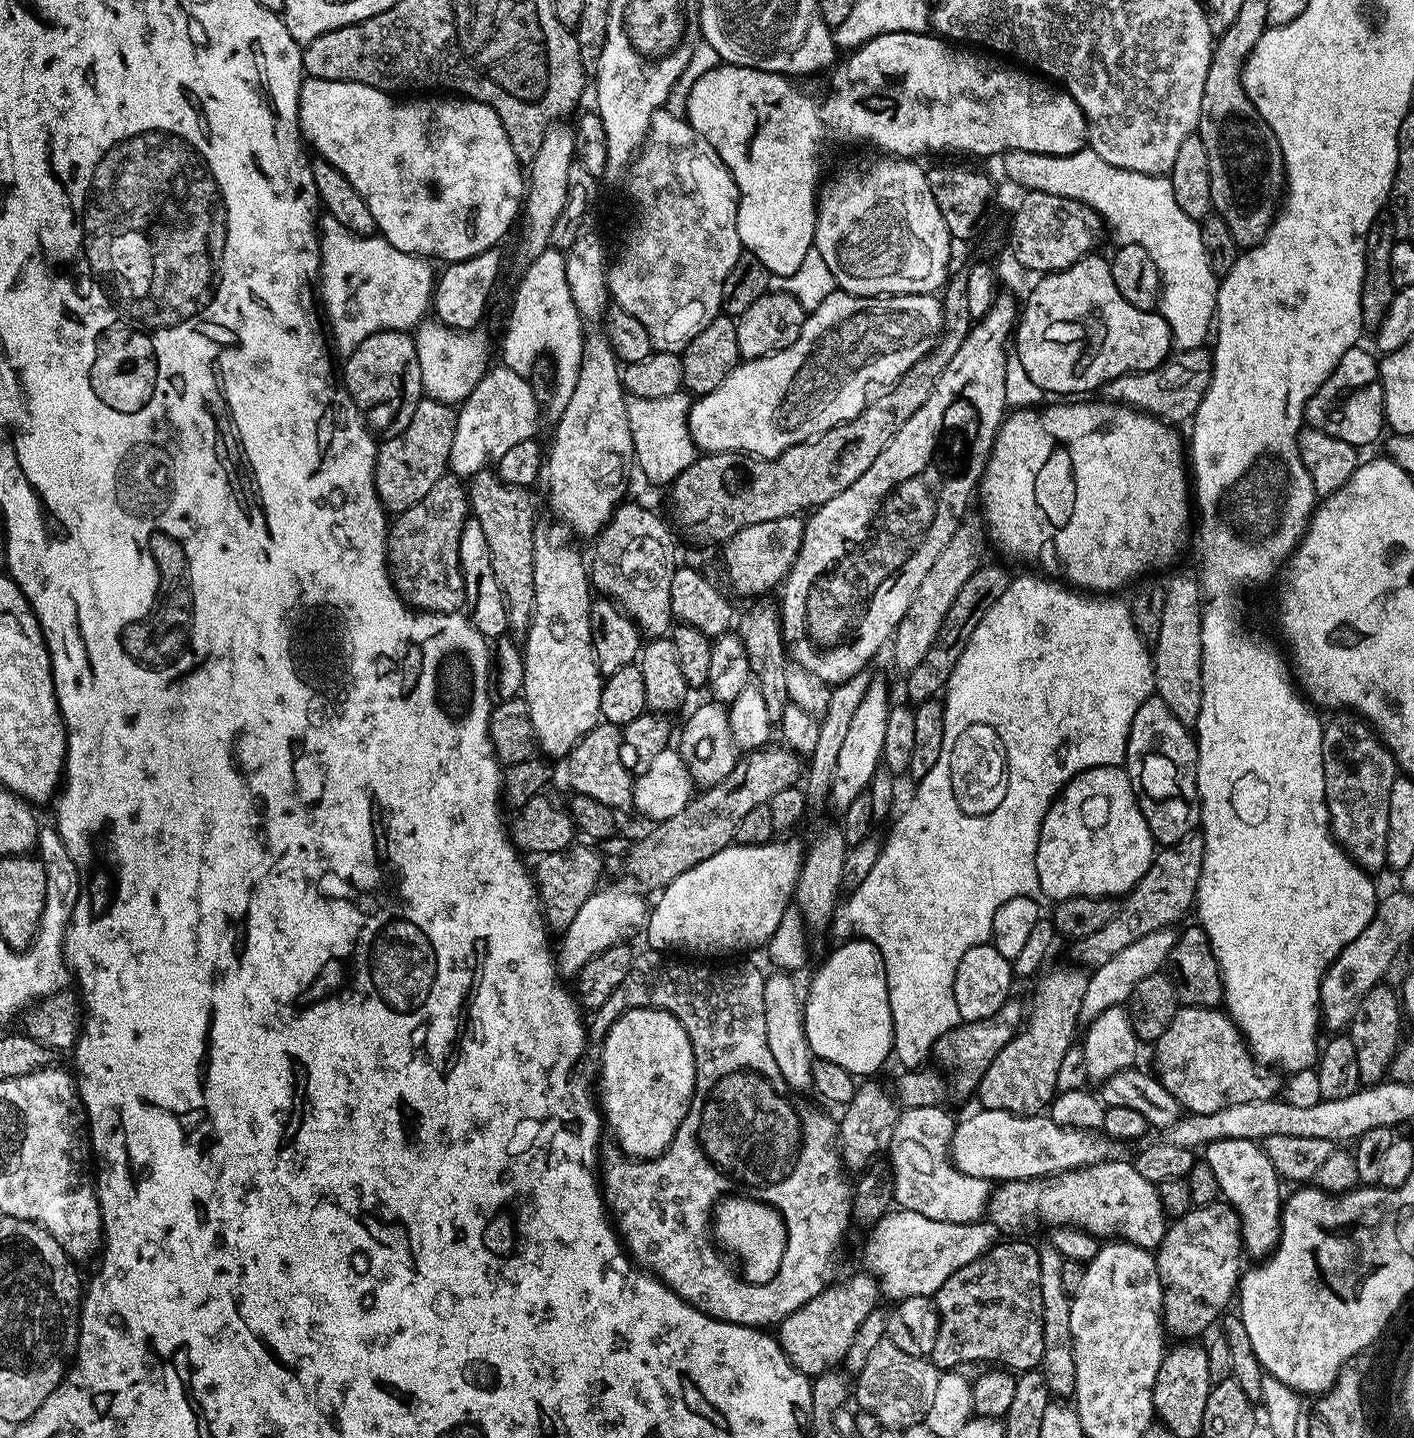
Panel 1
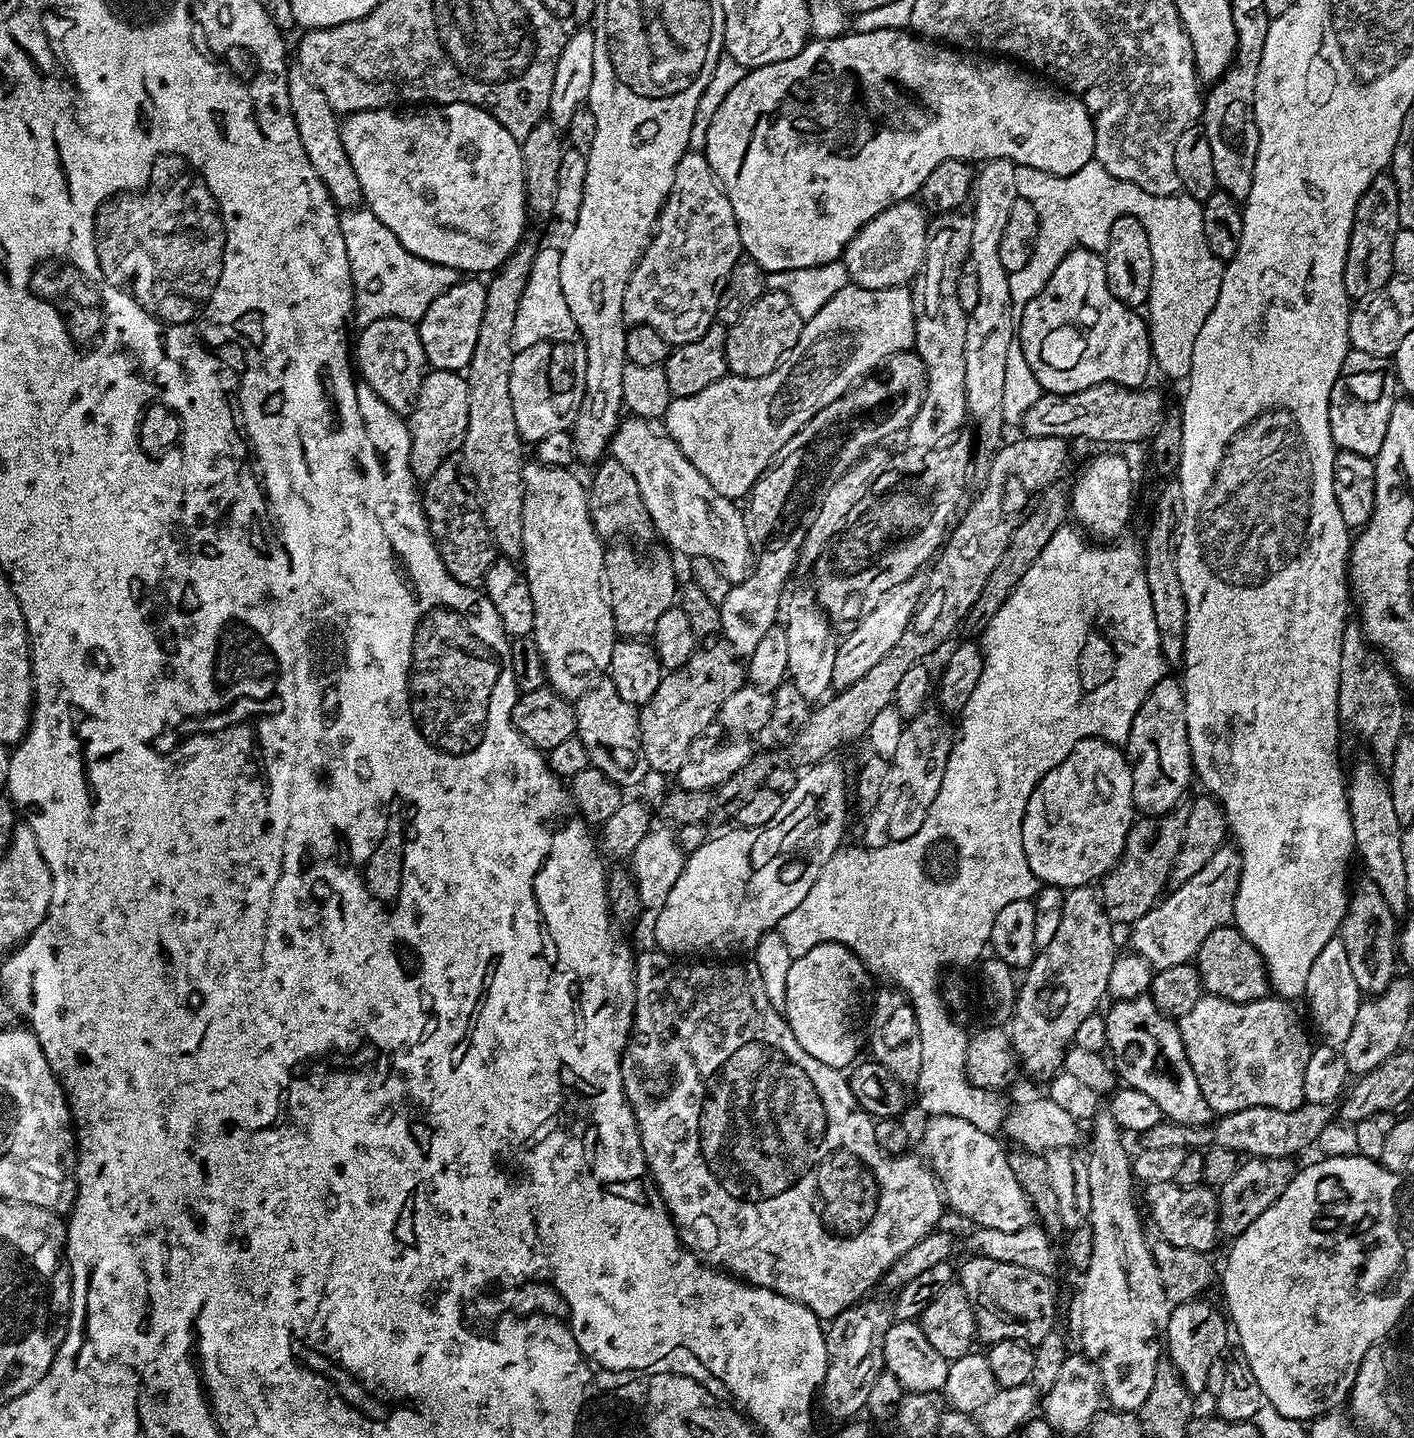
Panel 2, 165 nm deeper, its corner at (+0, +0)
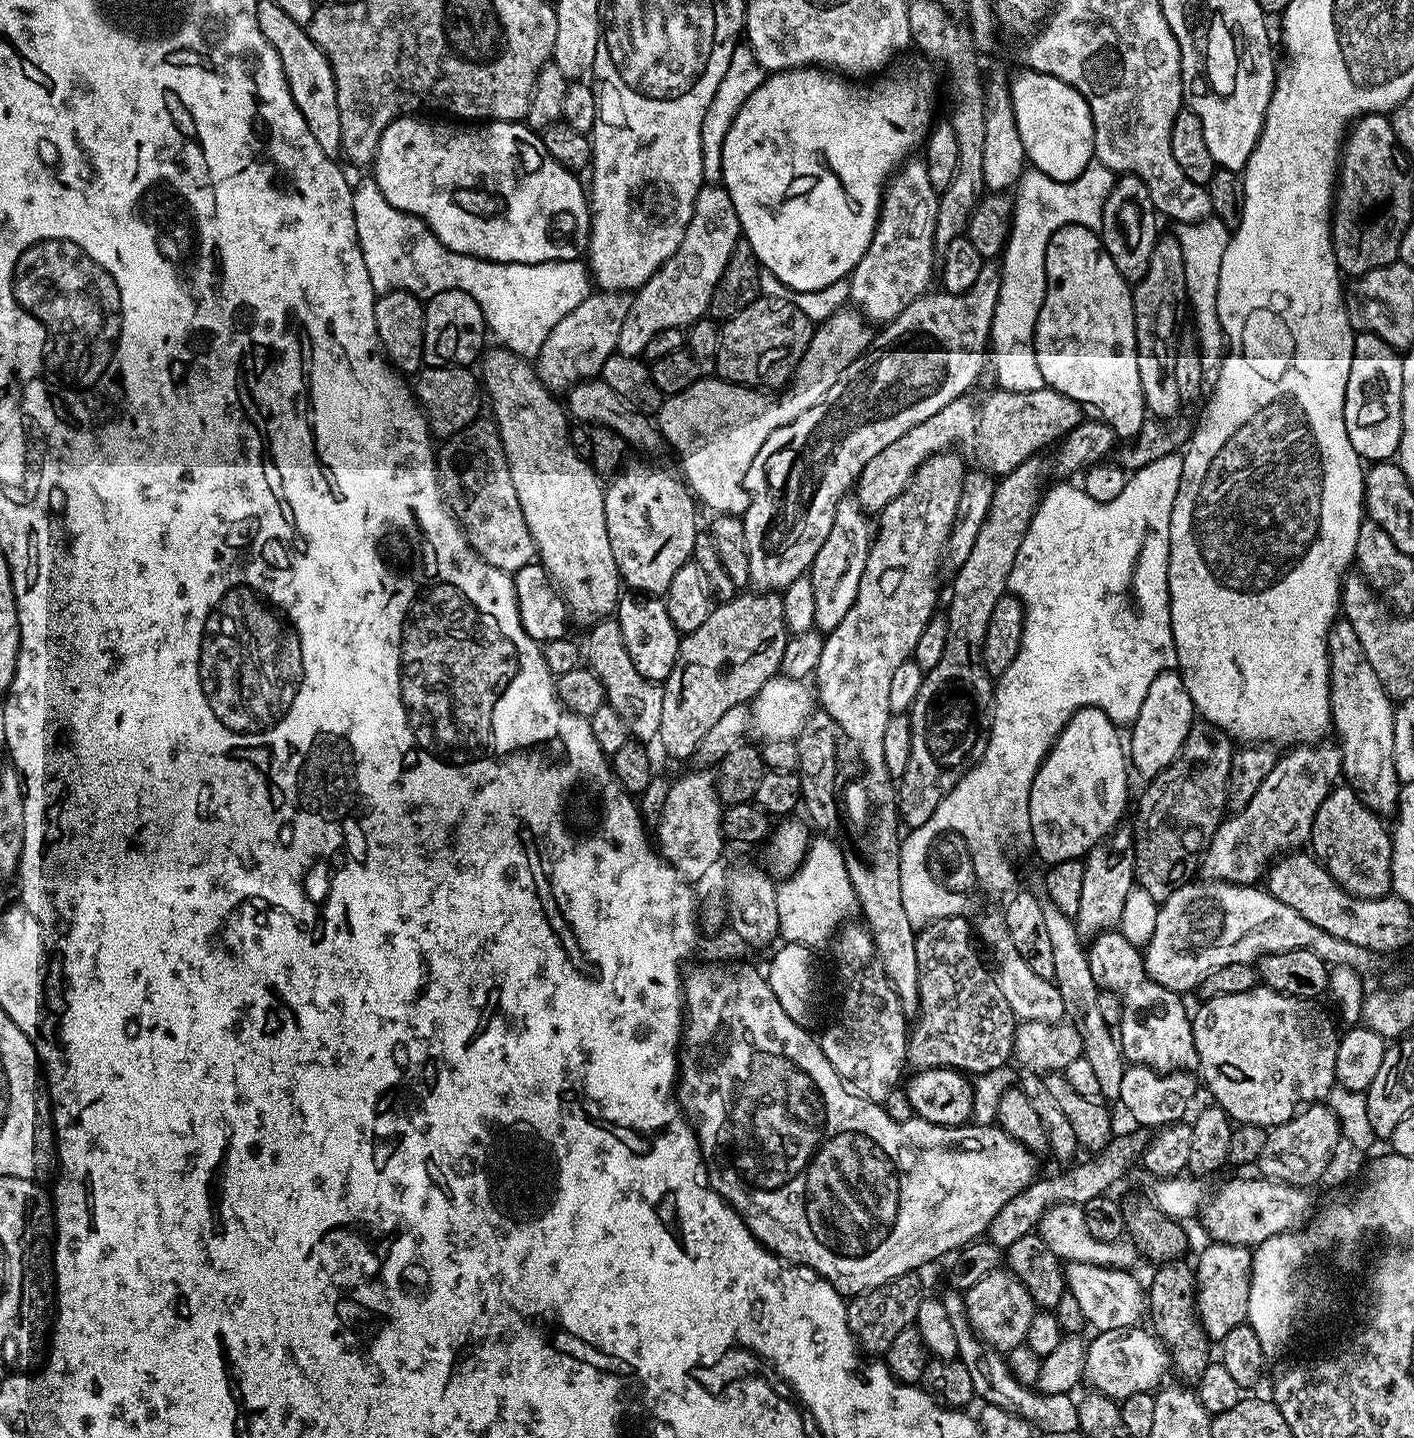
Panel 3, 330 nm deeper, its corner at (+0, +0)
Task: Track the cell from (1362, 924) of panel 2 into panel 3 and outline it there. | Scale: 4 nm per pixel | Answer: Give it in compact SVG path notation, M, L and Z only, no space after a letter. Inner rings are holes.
M1351 786L1333 787L1328 797L1318 806L1318 814L1314 814L1314 826L1310 841L1311 855L1315 856L1324 869L1350 894L1358 898L1378 898L1392 892L1392 837L1384 826L1381 817L1371 812L1360 801L1360 795Z

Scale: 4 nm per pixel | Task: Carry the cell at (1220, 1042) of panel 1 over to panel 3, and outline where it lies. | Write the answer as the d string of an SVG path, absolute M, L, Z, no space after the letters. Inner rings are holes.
M1263 986L1246 990L1246 994L1222 994L1199 1005L1201 1008L1191 1017L1198 1076L1216 1099L1213 1101L1233 1122L1281 1124L1301 1108L1323 1101L1337 1087L1336 1059L1340 1045L1337 1021L1332 1021L1318 1005L1316 1000L1301 1000L1299 996L1287 996Z

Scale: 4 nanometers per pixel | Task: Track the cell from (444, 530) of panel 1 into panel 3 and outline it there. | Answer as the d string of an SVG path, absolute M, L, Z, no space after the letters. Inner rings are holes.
M488 418L477 419L465 426L461 432L447 437L443 444L444 449L441 447L436 457L436 477L440 480L440 494L452 511L453 518L460 523L468 545L490 566L509 574L514 574L522 570L522 566L533 563L537 559L534 538L530 534L530 526L526 526L522 506L518 506L518 494L510 478L500 431L496 429L495 423Z

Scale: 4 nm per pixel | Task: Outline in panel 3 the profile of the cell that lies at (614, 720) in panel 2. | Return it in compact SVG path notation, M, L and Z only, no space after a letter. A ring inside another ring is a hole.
M615 618L599 620L587 629L586 664L602 682L604 699L628 724L628 731L637 741L655 741L662 726L662 698L664 689L657 681L642 678L630 662L630 654L622 640L620 621Z

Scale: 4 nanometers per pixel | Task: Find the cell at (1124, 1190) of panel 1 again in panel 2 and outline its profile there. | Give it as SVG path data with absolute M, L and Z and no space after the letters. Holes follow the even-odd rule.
M1167 1180L1154 1182L1143 1189L1152 1224L1157 1228L1159 1239L1170 1242L1170 1246L1182 1246L1186 1250L1211 1253L1216 1244L1216 1236L1221 1235L1220 1205L1218 1196L1207 1186L1181 1188L1179 1184Z

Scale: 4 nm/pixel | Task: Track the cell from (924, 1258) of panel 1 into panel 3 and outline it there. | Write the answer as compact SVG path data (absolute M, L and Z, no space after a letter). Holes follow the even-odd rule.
M1069 1263L1064 1270L1064 1282L1066 1290L1074 1294L1078 1301L1078 1306L1082 1309L1085 1321L1089 1325L1093 1324L1096 1332L1105 1332L1106 1330L1118 1330L1119 1328L1137 1327L1146 1316L1146 1288L1142 1283L1132 1277L1133 1273L1121 1268L1103 1268L1097 1264L1071 1264Z

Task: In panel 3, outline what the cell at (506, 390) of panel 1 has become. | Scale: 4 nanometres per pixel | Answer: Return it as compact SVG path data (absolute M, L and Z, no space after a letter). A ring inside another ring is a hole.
M596 290L550 330L546 342L542 342L542 350L534 358L536 374L549 392L564 394L581 381L599 377L606 358L616 352L618 334L622 334L622 322L626 322L631 306L627 295Z

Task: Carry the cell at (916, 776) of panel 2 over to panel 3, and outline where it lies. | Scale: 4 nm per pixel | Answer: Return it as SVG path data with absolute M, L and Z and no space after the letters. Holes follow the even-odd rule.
M1044 454L1026 458L1010 474L996 480L996 489L990 502L990 510L982 522L982 530L978 530L978 538L974 538L974 550L955 569L956 577L952 580L952 597L948 600L946 615L948 629L946 630L946 650L942 650L942 658L934 670L924 673L922 690L918 690L918 698L914 698L910 713L910 762L906 765L906 774L898 780L898 816L901 821L908 823L909 829L922 826L938 810L938 802L963 778L969 765L978 763L984 757L988 745L990 731L989 712L992 707L994 691L993 677L988 675L984 665L984 643L986 630L990 626L990 614L998 598L1008 592L1010 570L1014 566L1014 558L1018 554L1018 546L1022 546L1022 538L1030 526L1040 505L1040 498L1045 491L1050 472L1050 460Z

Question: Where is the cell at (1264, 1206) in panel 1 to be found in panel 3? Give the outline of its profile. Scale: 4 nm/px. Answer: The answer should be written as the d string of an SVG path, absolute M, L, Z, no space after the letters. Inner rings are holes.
M1105 930L1087 945L1088 965L1096 987L1116 993L1120 997L1120 1023L1118 1025L1118 1043L1120 1051L1128 1064L1144 1064L1156 1072L1178 1072L1197 1067L1196 1047L1192 1033L1190 1012L1184 1009L1181 993L1171 992L1150 975L1144 967L1146 961L1137 945L1126 942L1118 930Z

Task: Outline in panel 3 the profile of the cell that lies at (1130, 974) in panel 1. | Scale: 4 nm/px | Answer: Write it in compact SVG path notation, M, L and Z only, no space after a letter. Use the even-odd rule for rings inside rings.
M1335 743L1301 744L1277 759L1262 786L1241 812L1220 821L1212 841L1202 853L1205 881L1225 880L1228 884L1252 886L1267 873L1274 858L1300 850L1311 841L1314 814L1341 779L1340 750Z

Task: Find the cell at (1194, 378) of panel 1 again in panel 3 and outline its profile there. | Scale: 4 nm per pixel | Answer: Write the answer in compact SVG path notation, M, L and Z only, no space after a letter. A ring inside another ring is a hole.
M1047 386L1032 393L994 390L981 400L972 399L971 395L960 396L950 402L950 406L942 406L938 414L926 418L926 422L918 422L914 430L902 434L898 442L890 442L886 450L866 462L855 482L858 499L865 512L879 514L892 499L898 498L907 490L916 468L932 455L956 449L965 457L977 456L979 467L999 478L1010 474L1010 470L1026 462L1026 458L1037 455L1047 444L1055 445L1082 423L1082 405Z

